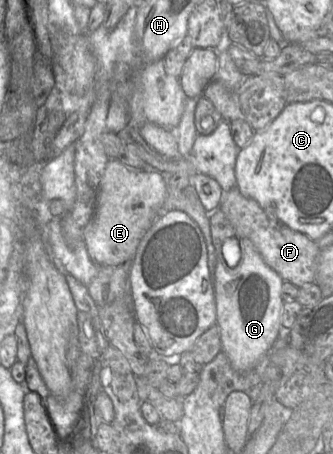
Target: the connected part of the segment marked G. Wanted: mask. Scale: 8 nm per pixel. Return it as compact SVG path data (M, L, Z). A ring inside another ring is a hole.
M219 224L215 227L220 245L234 238L239 239L240 243L241 259L235 268L226 270L216 253L214 293L222 351L235 370L247 372L271 349L279 335L283 305L281 288L284 280L264 262L251 240L237 238L230 225ZM228 283L233 286L232 292L225 290Z

